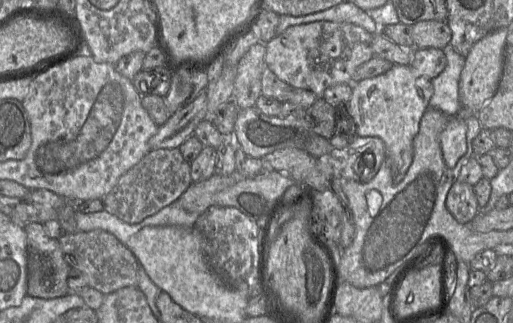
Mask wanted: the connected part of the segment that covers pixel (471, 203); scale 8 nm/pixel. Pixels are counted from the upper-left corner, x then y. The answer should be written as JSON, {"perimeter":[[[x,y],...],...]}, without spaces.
{"perimeter":[[[459,180],[451,186],[445,203],[449,212],[462,224],[469,224],[480,210],[473,186]]]}

